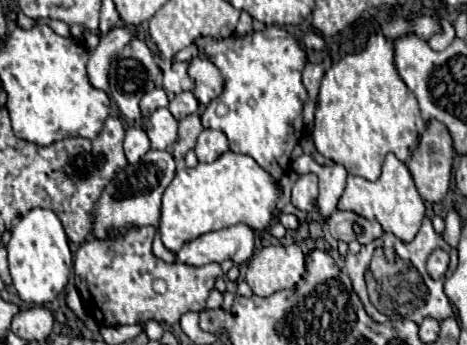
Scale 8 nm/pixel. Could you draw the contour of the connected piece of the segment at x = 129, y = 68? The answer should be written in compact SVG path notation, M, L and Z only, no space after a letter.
M134 39L130 41L124 51L118 53L118 57L112 61L110 65L110 75L108 75L108 81L110 81L110 93L112 93L112 101L118 105L120 113L126 117L126 119L140 119L140 109L138 109L138 103L142 99L144 93L152 91L156 87L156 81L160 77L160 67L156 65L154 57L152 57L152 51L150 47L140 41L140 39Z

